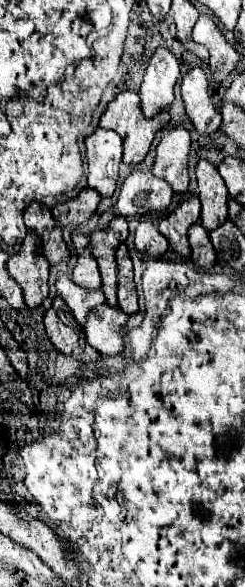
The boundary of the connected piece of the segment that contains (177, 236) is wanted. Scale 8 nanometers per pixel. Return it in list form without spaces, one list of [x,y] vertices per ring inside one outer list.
[[[190,198],[182,202],[174,212],[170,212],[166,218],[162,218],[158,224],[158,230],[170,242],[170,248],[184,258],[190,256],[188,228],[194,222],[198,222],[198,218],[200,218],[200,202],[198,198]]]

